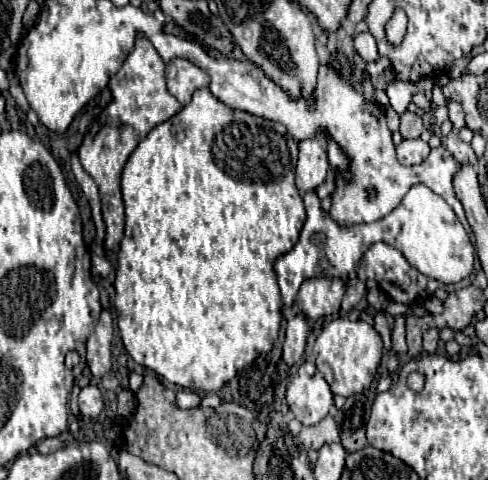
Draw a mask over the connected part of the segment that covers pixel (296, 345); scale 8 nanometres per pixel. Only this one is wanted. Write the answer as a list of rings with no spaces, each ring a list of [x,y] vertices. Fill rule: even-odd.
[[[302,314],[294,316],[288,326],[286,326],[286,338],[284,338],[284,352],[282,360],[288,366],[294,366],[296,362],[302,360],[304,356],[304,346],[306,346],[306,336],[308,336],[308,324]]]

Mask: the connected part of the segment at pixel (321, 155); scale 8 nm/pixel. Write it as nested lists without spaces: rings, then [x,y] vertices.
[[[308,138],[298,144],[298,164],[296,164],[296,186],[300,194],[316,190],[328,174],[326,146],[318,138]]]

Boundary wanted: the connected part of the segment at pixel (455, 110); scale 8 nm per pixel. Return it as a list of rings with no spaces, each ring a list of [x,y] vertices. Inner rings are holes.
[[[448,102],[448,110],[450,110],[450,122],[454,124],[456,130],[464,128],[466,126],[464,112],[462,112],[462,106],[458,102]]]

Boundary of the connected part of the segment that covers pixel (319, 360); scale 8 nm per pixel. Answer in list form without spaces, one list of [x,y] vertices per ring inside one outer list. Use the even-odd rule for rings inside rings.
[[[332,320],[324,326],[322,334],[316,338],[314,344],[314,362],[318,364],[318,370],[326,376],[326,382],[330,384],[334,394],[340,396],[352,396],[358,392],[364,392],[370,388],[378,366],[382,360],[382,338],[364,320]]]

